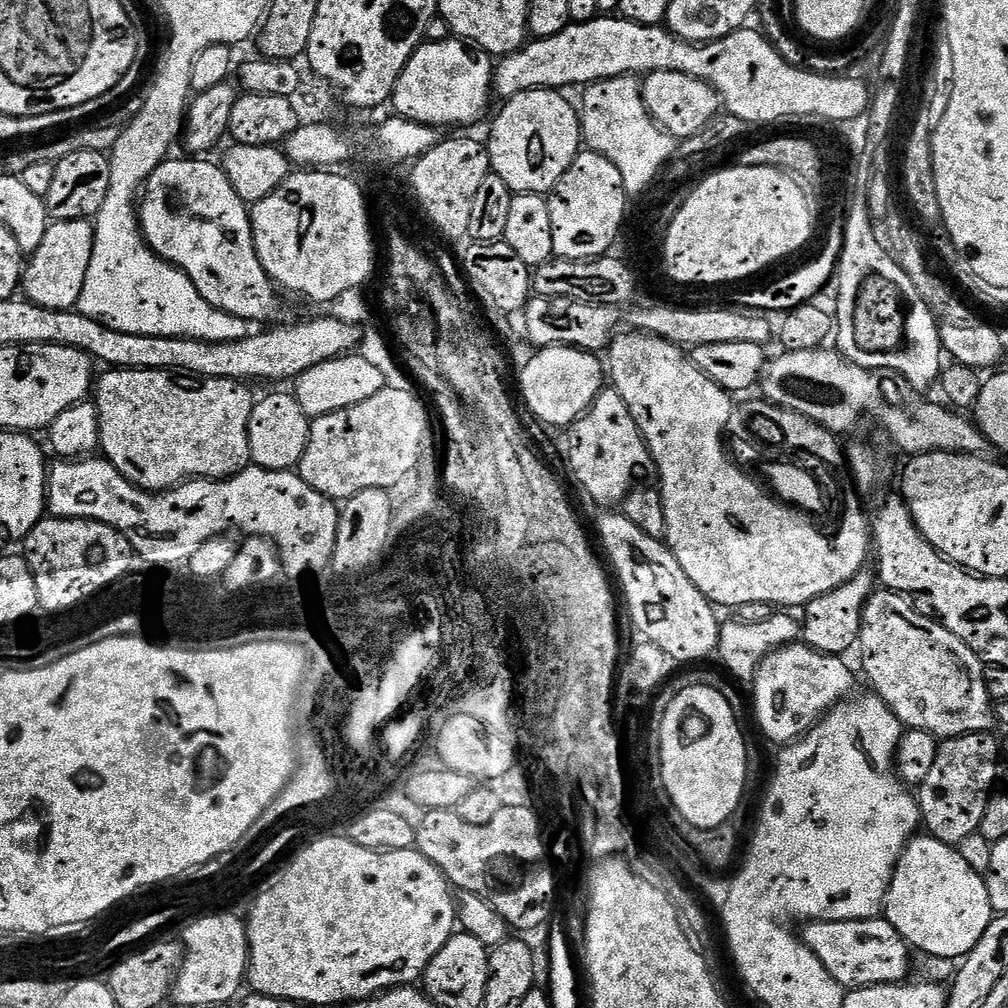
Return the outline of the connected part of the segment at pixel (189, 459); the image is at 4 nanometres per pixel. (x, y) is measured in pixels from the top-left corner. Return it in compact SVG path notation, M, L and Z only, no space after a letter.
M122 368L105 373L94 384L94 403L100 415L99 451L131 484L155 494L167 492L185 480L223 480L249 467L248 423L254 395L247 383L222 378L177 378L171 372L158 370Z

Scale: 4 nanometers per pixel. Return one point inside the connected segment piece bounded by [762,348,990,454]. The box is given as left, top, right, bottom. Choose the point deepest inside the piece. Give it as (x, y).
(824, 386)

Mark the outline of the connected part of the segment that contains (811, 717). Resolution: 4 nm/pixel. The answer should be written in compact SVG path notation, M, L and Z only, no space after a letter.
M797 642L776 649L760 663L760 669L751 681L752 708L756 711L756 724L764 731L766 739L773 740L776 746L791 744L812 729L828 709L835 708L840 701L853 695L852 672L842 661L839 655L828 655L808 647L804 642Z

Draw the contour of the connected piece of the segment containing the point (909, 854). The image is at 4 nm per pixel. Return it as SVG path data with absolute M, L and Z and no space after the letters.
M927 834L913 836L904 847L904 853L896 864L896 873L892 875L892 884L888 887L882 912L894 930L898 930L900 937L916 952L938 954L938 958L954 961L967 956L970 950L974 950L974 946L978 946L978 938L986 934L986 926L990 926L994 915L987 879L970 870L970 866L966 866L966 858L962 858L962 854L953 845L943 844Z

